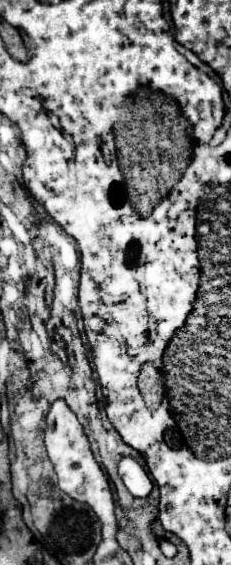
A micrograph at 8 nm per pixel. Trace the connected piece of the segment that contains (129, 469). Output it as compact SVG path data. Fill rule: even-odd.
M124 457L118 465L118 473L132 495L150 495L152 481L138 461L134 461L132 457Z

